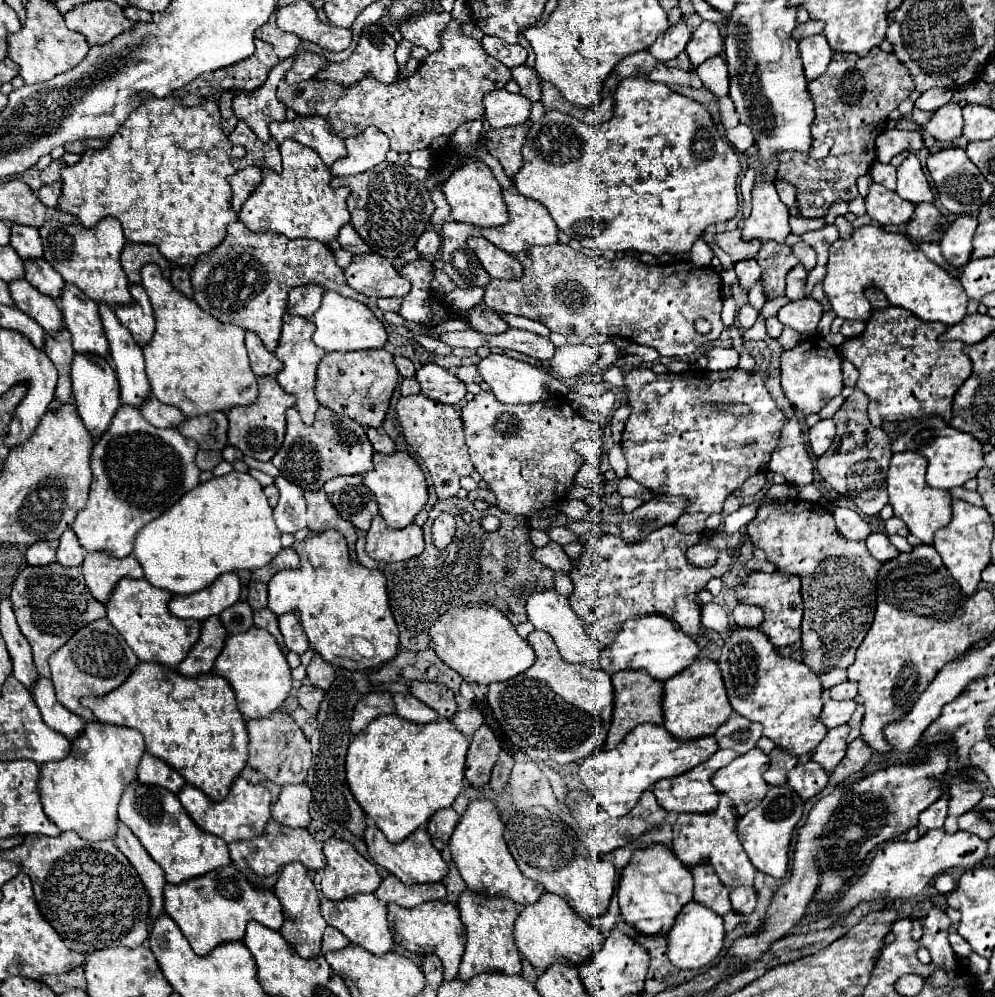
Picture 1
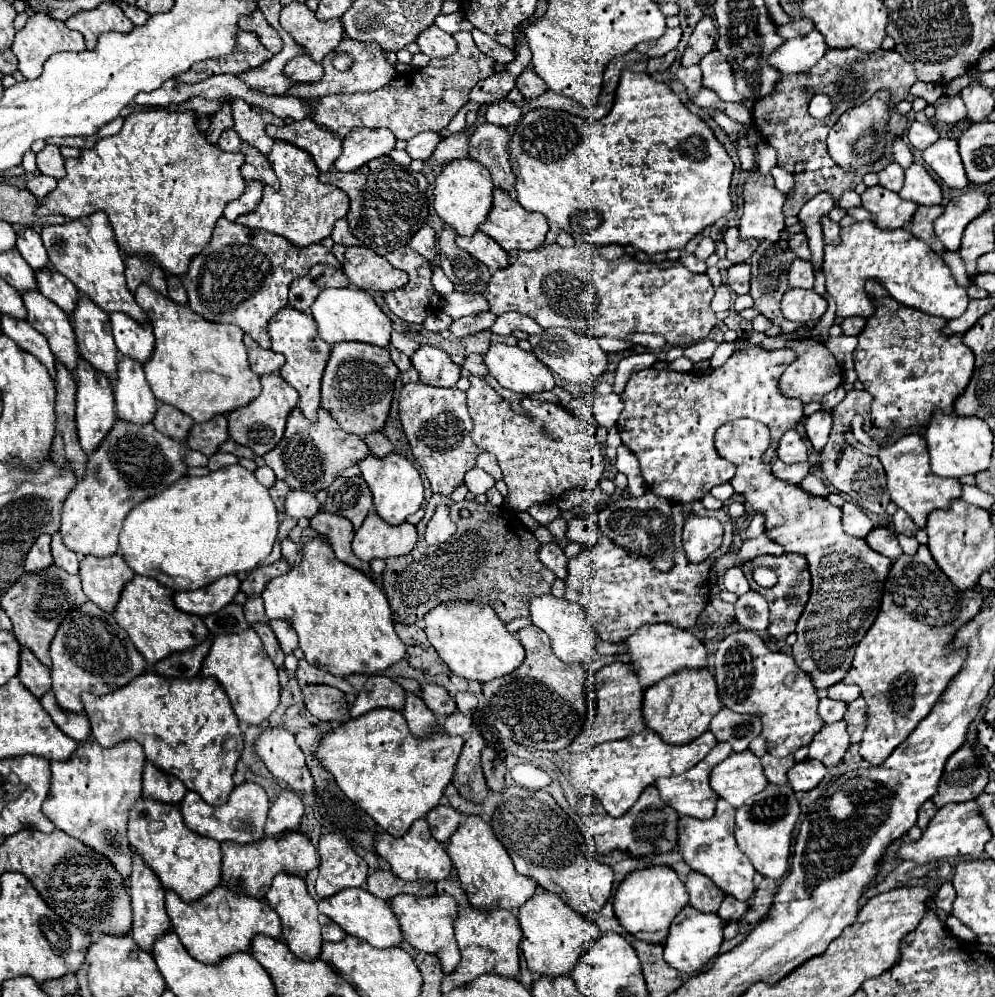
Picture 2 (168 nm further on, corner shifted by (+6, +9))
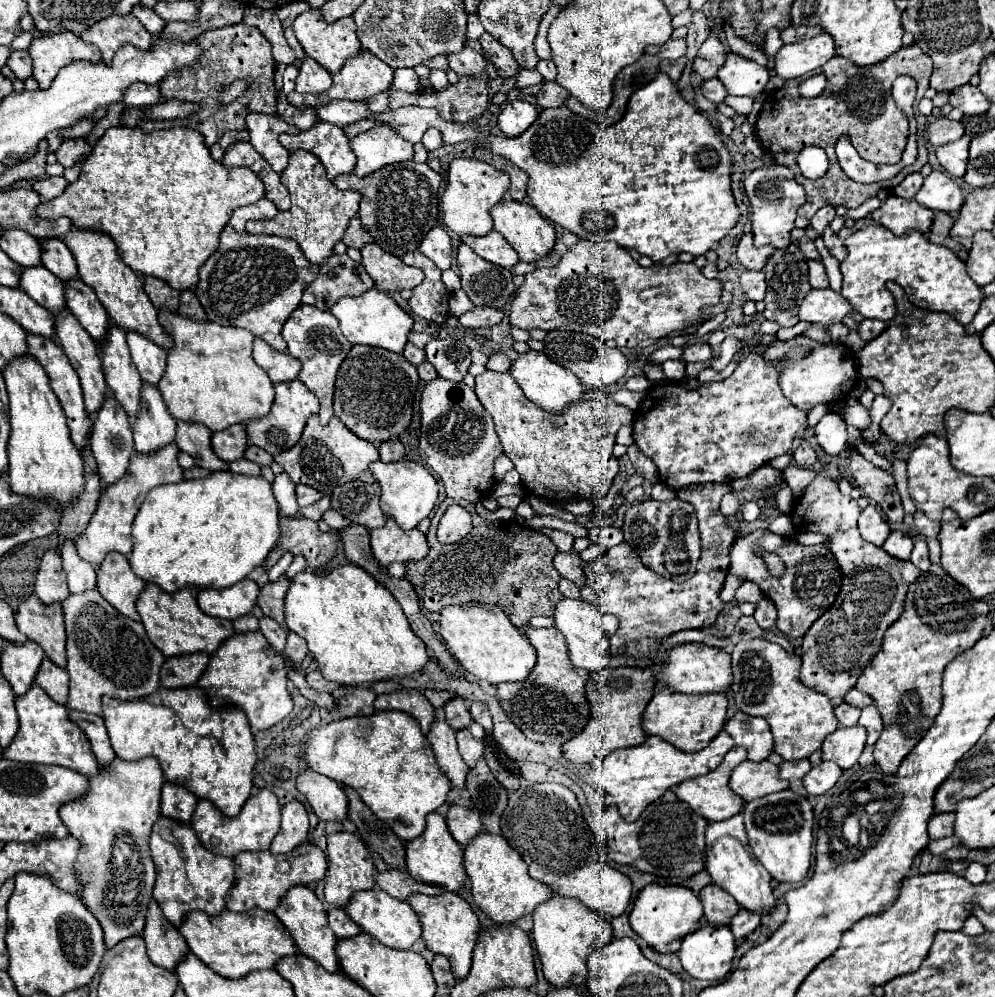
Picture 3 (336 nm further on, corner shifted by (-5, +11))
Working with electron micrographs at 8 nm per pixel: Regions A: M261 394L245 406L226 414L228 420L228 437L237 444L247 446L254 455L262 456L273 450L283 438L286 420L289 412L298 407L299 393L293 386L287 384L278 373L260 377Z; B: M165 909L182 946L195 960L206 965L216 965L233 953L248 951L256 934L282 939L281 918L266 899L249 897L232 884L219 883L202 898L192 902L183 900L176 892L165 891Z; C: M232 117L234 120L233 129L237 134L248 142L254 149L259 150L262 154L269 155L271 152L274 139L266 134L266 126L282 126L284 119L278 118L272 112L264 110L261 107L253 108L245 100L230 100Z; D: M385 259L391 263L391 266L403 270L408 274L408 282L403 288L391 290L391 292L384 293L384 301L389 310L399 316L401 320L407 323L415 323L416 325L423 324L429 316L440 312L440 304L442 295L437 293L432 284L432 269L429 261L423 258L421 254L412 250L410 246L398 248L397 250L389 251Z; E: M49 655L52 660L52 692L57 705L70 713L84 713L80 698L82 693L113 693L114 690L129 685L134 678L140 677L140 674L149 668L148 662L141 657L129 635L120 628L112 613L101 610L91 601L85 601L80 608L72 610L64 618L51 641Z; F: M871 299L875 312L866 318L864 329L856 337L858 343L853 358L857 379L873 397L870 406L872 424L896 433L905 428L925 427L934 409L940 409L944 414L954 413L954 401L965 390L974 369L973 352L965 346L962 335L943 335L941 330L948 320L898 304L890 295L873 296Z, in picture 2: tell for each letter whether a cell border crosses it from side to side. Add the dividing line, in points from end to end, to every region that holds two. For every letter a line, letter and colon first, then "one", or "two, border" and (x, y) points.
A: one
B: one
C: one
D: one
E: one
F: one

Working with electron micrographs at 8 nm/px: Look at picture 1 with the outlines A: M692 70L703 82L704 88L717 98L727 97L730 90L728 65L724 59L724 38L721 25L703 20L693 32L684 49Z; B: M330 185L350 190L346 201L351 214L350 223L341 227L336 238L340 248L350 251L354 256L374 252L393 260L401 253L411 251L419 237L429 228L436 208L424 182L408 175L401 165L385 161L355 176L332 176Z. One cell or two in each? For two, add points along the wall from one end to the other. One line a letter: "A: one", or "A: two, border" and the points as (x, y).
A: two, border (722, 55), (716, 54), (711, 56), (703, 61), (695, 70)
B: two, border (350, 223), (360, 237), (371, 251)

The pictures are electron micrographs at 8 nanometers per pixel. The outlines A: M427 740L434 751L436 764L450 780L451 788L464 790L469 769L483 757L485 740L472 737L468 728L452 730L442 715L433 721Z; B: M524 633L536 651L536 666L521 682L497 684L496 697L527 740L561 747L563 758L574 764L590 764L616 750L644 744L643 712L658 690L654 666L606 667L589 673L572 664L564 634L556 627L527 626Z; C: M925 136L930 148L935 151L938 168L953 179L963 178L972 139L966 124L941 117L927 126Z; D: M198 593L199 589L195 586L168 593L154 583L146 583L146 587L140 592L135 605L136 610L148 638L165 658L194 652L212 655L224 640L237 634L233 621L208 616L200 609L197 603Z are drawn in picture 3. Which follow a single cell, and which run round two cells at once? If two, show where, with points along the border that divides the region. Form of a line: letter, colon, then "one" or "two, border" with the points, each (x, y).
A: two, border (456, 731), (457, 749), (464, 763), (469, 768)
B: two, border (589, 673), (584, 687), (585, 699), (589, 705), (589, 719), (580, 731), (561, 746)
C: two, border (966, 133), (953, 141), (933, 148)
D: one

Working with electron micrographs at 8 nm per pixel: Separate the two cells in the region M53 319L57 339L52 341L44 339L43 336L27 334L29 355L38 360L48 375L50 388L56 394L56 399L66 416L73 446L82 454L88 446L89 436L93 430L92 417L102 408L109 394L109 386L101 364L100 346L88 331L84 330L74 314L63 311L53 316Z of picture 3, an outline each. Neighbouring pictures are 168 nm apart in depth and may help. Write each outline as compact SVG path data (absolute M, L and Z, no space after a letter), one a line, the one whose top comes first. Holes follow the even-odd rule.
M69 311L60 312L53 316L55 325L56 341L66 354L68 361L72 364L72 368L76 370L80 384L83 390L83 398L85 400L85 409L92 417L97 415L102 408L108 394L109 386L105 380L103 367L101 364L101 349L97 345L88 331L84 330L80 322Z
M27 334L27 344L29 355L32 355L38 360L42 368L44 368L45 374L48 375L50 388L52 388L52 392L56 394L56 399L60 402L60 407L62 407L64 415L66 416L73 446L82 454L83 451L85 451L85 447L88 446L89 436L91 436L93 430L93 418L85 409L83 390L78 374L76 370L72 368L72 364L68 361L66 354L64 354L62 347L60 347L56 340L52 341L52 339L44 339L43 336Z

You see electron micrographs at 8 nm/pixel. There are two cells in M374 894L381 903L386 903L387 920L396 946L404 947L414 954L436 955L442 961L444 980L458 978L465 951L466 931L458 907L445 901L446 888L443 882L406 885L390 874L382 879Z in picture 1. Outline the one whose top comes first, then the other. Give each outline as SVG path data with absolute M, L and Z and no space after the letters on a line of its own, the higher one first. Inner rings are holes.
M393 874L382 879L374 894L381 903L395 903L406 908L429 901L446 900L443 882L406 885Z
M436 900L406 908L395 903L386 904L387 920L396 946L411 953L426 956L436 955L442 961L444 980L458 978L460 963L465 951L466 931L458 907L444 900Z

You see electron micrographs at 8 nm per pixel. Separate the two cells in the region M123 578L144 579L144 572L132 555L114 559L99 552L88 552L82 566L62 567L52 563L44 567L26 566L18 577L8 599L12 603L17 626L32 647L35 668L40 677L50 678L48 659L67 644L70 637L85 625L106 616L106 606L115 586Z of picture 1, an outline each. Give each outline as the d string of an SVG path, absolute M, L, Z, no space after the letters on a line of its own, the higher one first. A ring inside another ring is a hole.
M88 552L82 563L85 585L103 606L107 606L115 586L123 578L144 579L144 572L132 555L114 559L99 552Z
M57 562L44 567L27 565L15 578L8 599L11 600L17 626L32 647L35 668L40 677L45 678L50 678L48 659L51 655L67 644L79 629L106 616L106 606L94 599L85 585L82 566L67 568Z

